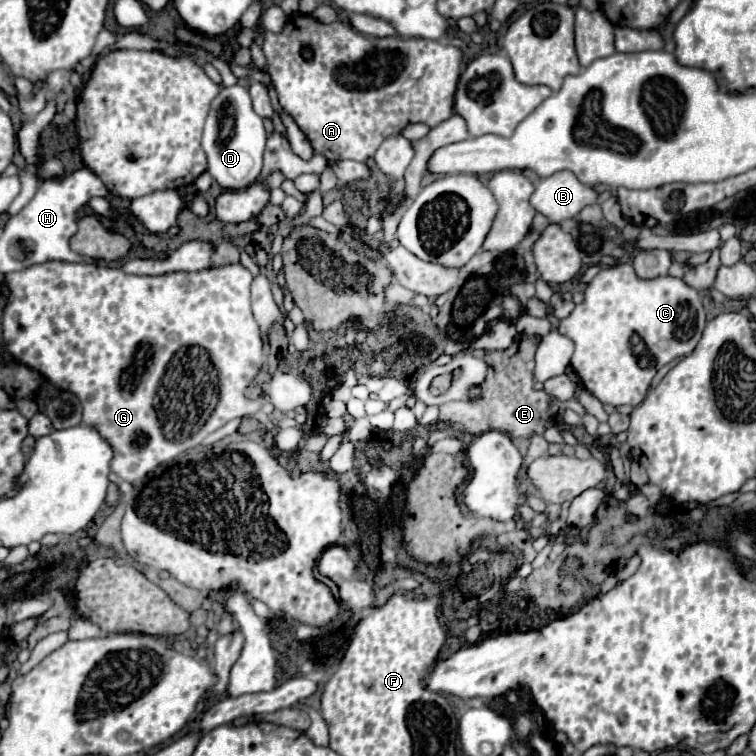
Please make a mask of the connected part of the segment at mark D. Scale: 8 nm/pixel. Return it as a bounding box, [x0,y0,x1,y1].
[202,85,266,189]

